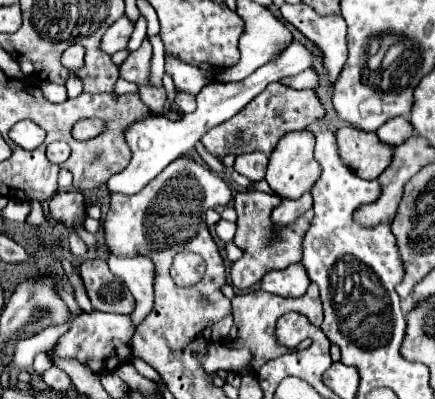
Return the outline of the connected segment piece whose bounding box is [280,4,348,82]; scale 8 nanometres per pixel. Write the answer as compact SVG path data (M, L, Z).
M282 4L280 14L292 26L296 26L308 40L320 46L324 54L324 68L330 82L336 80L340 68L346 62L346 24L340 14L320 16L306 4Z

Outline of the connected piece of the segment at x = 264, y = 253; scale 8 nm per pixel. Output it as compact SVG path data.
M246 190L238 192L233 198L233 207L237 212L237 230L234 236L234 244L244 250L242 258L232 263L232 284L238 290L248 290L256 282L262 280L262 276L270 270L284 270L290 264L300 262L302 258L302 238L308 230L308 224L312 220L312 210L302 214L296 222L288 226L272 226L270 224L270 212L280 204L280 198L276 194L266 194L260 190Z

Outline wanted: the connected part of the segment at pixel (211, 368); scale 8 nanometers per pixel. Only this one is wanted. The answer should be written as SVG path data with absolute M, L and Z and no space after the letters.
M210 344L208 354L202 358L206 372L214 374L216 370L232 370L240 376L252 372L252 354L248 348L226 348L222 344Z

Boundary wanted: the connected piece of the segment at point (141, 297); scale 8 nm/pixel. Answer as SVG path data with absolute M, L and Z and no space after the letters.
M110 256L108 266L110 266L112 274L122 278L126 282L128 290L132 292L132 296L136 300L136 310L132 312L132 320L134 320L134 324L140 324L150 314L152 304L154 304L154 264L152 264L152 260L148 260L146 256Z

